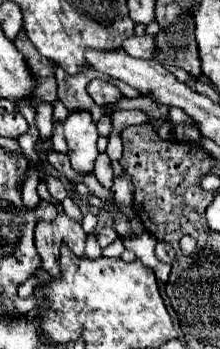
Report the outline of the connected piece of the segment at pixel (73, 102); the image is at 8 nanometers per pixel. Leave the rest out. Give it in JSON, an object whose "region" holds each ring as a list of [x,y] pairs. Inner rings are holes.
{"region":[[[86,65],[86,69],[82,67],[80,73],[56,73],[56,81],[58,81],[58,99],[66,105],[68,111],[76,111],[76,109],[86,109],[92,113],[92,119],[98,121],[104,113],[102,107],[94,105],[94,101],[90,99],[90,95],[86,93],[87,84],[95,78],[101,78],[110,83],[110,77],[106,74],[96,71],[94,67]]]}

